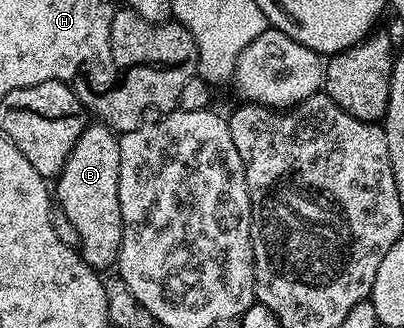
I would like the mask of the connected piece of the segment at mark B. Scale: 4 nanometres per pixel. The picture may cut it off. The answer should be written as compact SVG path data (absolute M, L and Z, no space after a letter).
M101 122L87 123L72 154L64 162L56 177L57 207L76 226L80 234L80 255L95 270L113 269L118 263L122 241L120 218L120 146L113 128Z

